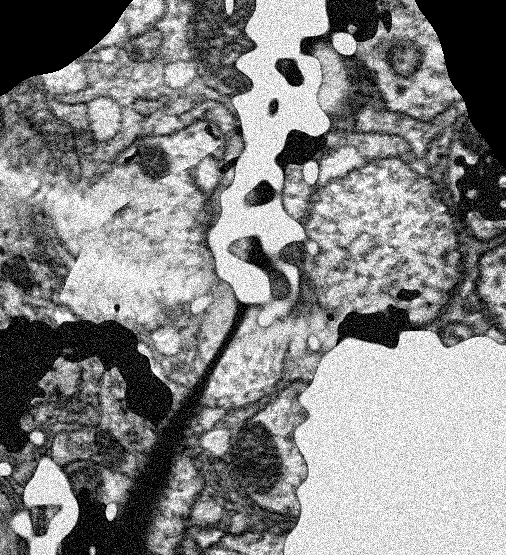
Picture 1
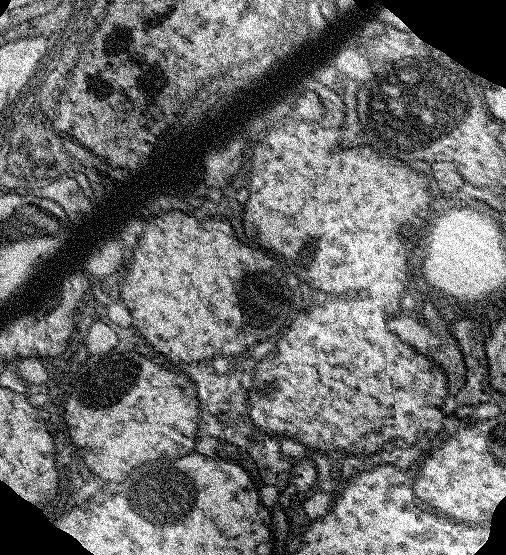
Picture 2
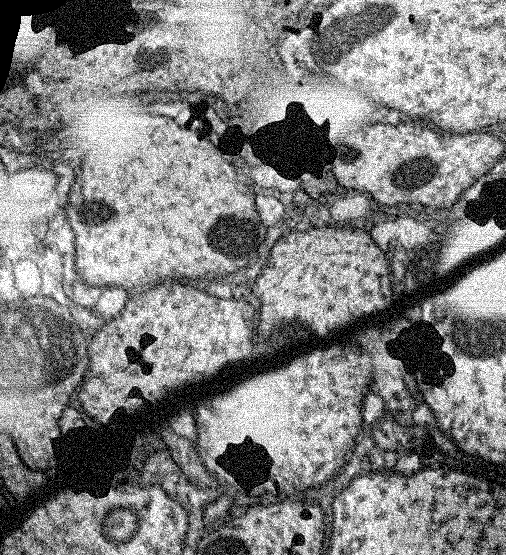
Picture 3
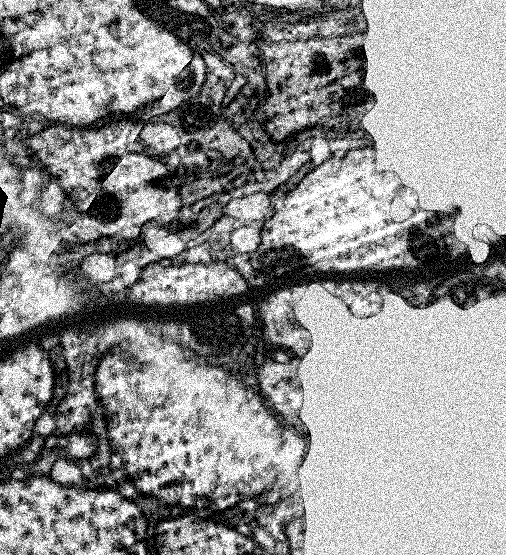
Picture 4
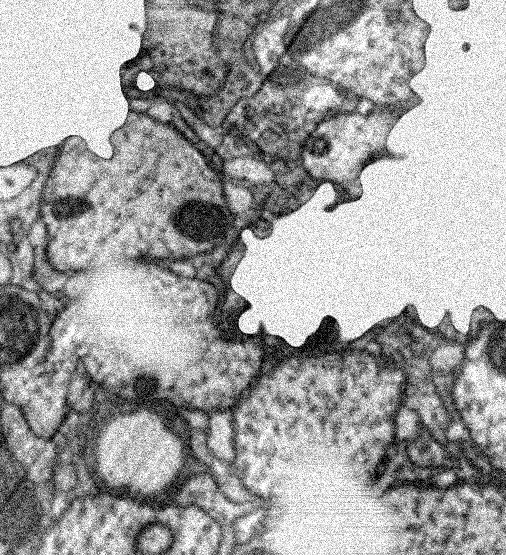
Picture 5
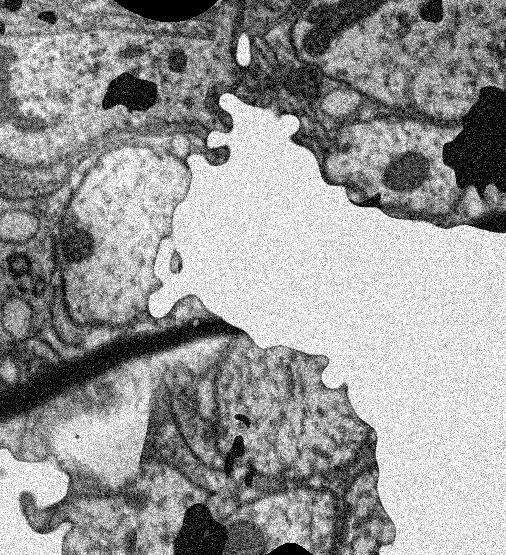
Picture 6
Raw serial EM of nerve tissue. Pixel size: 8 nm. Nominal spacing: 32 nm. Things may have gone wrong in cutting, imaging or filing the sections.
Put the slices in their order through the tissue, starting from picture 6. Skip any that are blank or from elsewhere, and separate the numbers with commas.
6, 4, 2, 1, 3, 5

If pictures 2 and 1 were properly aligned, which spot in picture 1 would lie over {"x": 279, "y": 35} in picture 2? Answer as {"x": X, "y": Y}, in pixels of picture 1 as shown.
{"x": 54, "y": 150}

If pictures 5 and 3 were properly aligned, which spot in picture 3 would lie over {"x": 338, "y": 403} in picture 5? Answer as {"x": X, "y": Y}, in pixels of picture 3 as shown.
{"x": 304, "y": 388}

